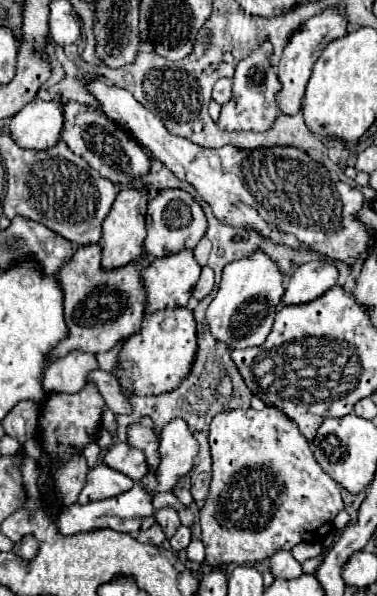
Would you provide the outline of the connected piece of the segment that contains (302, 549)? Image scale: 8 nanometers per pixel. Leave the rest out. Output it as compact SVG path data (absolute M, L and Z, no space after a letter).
M301 542L291 550L291 553L293 557L302 564L305 560L319 555L321 551L322 547L320 543Z

